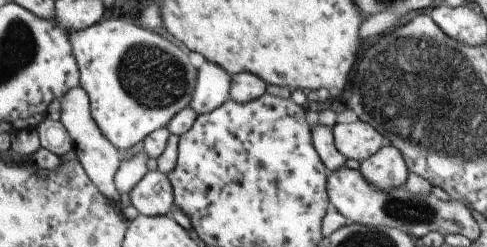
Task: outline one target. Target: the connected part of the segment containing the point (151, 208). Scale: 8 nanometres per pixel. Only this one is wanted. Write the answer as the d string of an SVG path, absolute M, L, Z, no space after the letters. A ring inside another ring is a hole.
M157 170L145 172L127 194L133 207L144 216L164 216L173 205L171 184Z

